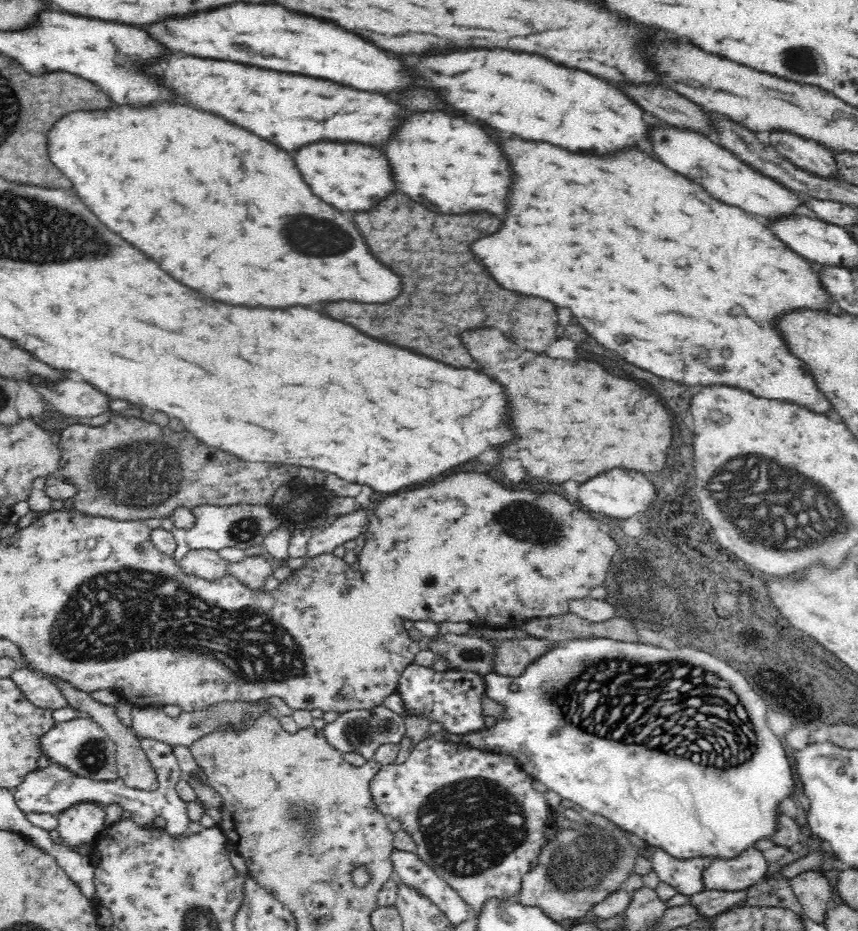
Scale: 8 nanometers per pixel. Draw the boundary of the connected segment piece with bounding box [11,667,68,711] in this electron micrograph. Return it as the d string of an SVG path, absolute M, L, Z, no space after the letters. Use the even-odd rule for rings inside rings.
M24 667L15 670L11 679L20 693L37 708L52 711L67 706L67 698L54 679Z

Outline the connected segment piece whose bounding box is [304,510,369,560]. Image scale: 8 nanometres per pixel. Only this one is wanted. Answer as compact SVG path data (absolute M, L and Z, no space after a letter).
M368 510L354 511L346 516L336 517L326 528L314 531L306 544L307 560L331 553L346 541L356 539L366 525Z

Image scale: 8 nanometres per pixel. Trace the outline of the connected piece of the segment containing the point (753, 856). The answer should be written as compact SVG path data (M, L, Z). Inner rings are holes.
M753 845L734 856L715 856L701 875L704 889L738 890L754 885L767 872L767 862Z

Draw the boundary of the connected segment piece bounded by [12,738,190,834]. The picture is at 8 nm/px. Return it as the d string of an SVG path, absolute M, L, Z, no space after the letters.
M140 738L140 745L146 753L152 768L156 771L158 786L154 790L132 788L125 783L122 777L116 776L112 780L90 780L72 775L70 771L51 763L45 768L37 767L30 770L24 780L12 788L18 806L24 812L52 812L57 814L72 802L78 800L99 800L104 807L118 803L123 810L131 812L131 819L136 820L139 826L152 826L156 817L166 820L166 832L188 832L188 800L184 800L175 789L176 780L184 775L183 765L175 754L174 747L150 738Z

